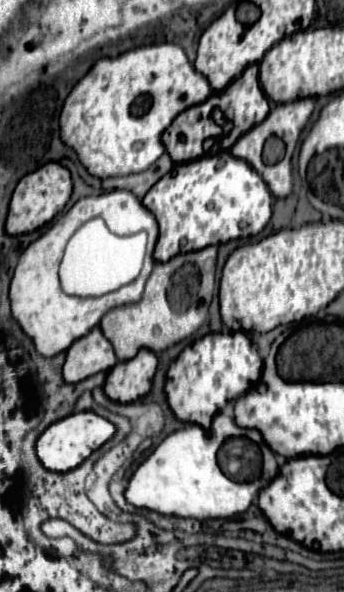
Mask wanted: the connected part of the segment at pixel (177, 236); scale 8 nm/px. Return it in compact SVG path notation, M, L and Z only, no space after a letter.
M221 151L195 162L177 164L145 194L143 204L155 214L159 224L153 258L167 262L177 254L259 234L271 218L273 196L263 178L247 162Z

